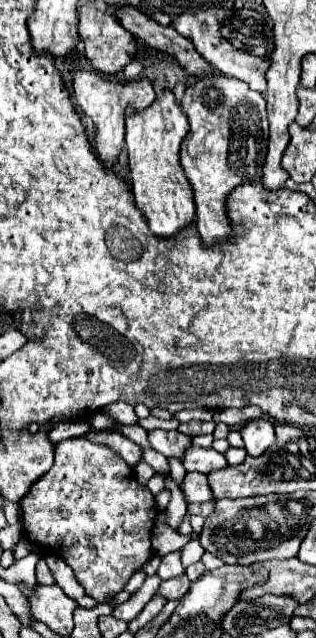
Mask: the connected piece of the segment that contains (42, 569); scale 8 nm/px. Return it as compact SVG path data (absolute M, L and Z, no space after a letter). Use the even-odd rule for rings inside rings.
M43 559L37 563L37 583L39 585L53 585L55 583L55 579L53 579L53 575Z

